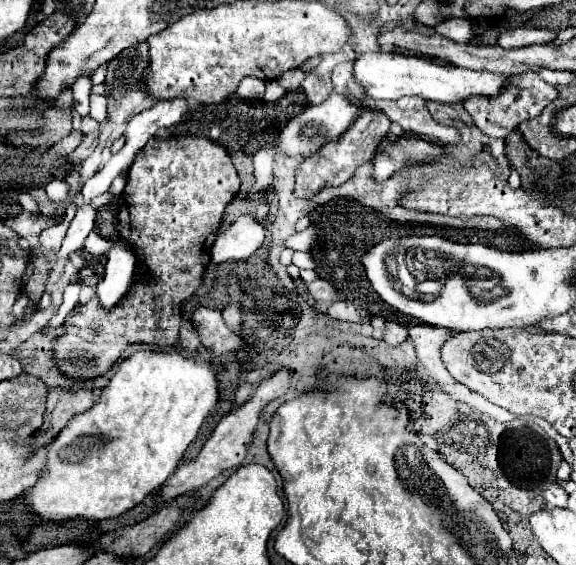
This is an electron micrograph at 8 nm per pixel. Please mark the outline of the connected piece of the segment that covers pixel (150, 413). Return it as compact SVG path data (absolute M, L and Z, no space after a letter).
M136 351L132 357L124 359L118 365L116 375L112 377L112 381L108 383L108 387L100 393L100 399L86 411L80 413L76 417L72 417L66 427L54 437L54 441L50 445L46 445L46 465L40 469L38 481L32 489L26 489L22 493L24 501L30 507L30 513L36 515L42 521L68 521L68 519L90 519L90 521L104 521L104 519L114 519L120 517L122 513L126 513L128 509L134 509L136 505L140 505L154 489L158 489L178 467L184 451L188 449L188 445L196 439L200 425L204 423L204 419L212 413L212 409L218 405L218 379L216 379L216 371L212 369L210 363L202 361L202 359L194 359L188 357L184 359L182 353L172 351L172 353L162 353L162 351Z

